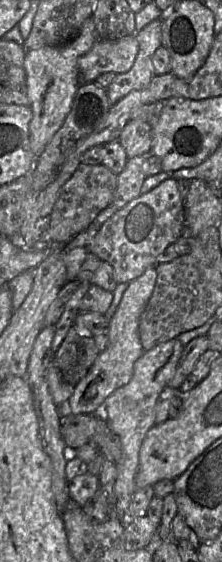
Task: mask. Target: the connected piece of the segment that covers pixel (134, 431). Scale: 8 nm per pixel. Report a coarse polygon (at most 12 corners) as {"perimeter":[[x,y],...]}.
{"perimeter":[[184,345],[145,351],[129,383],[99,417],[119,436],[115,513],[122,522],[136,489],[141,444],[155,425],[157,398]]}

